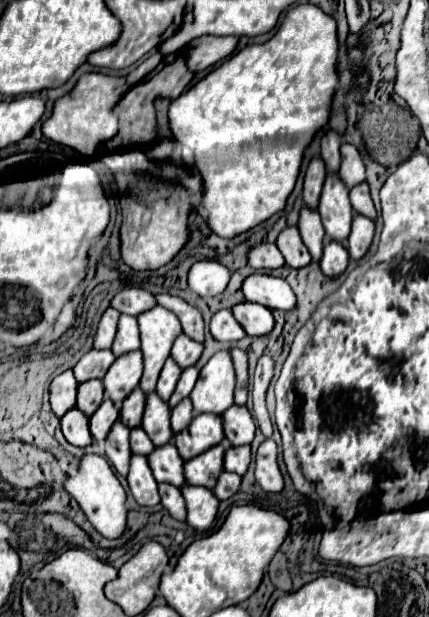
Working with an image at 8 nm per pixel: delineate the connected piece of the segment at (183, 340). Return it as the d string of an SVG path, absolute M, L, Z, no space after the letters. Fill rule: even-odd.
M180 335L172 347L172 359L182 367L188 369L192 365L196 365L196 361L200 359L204 347L202 343L196 343L192 339L188 339L186 335Z

